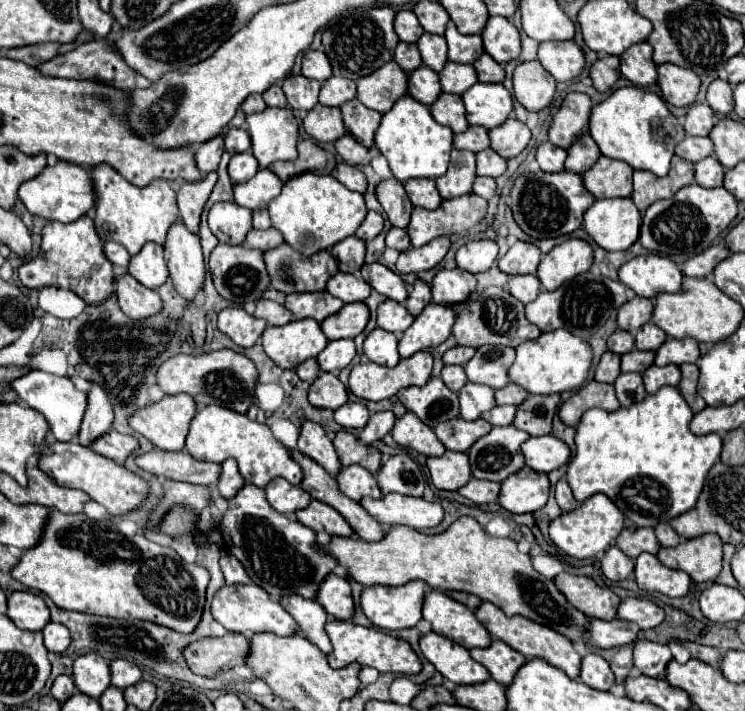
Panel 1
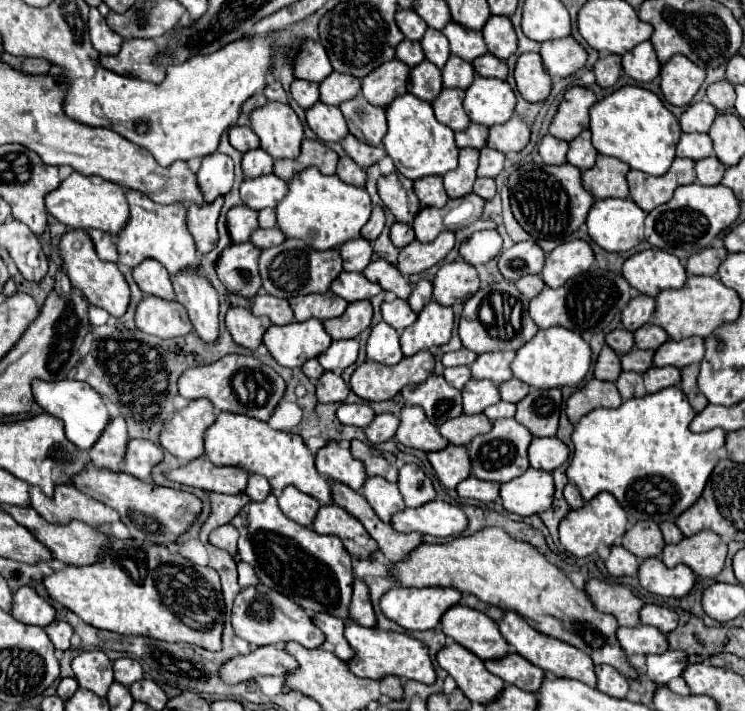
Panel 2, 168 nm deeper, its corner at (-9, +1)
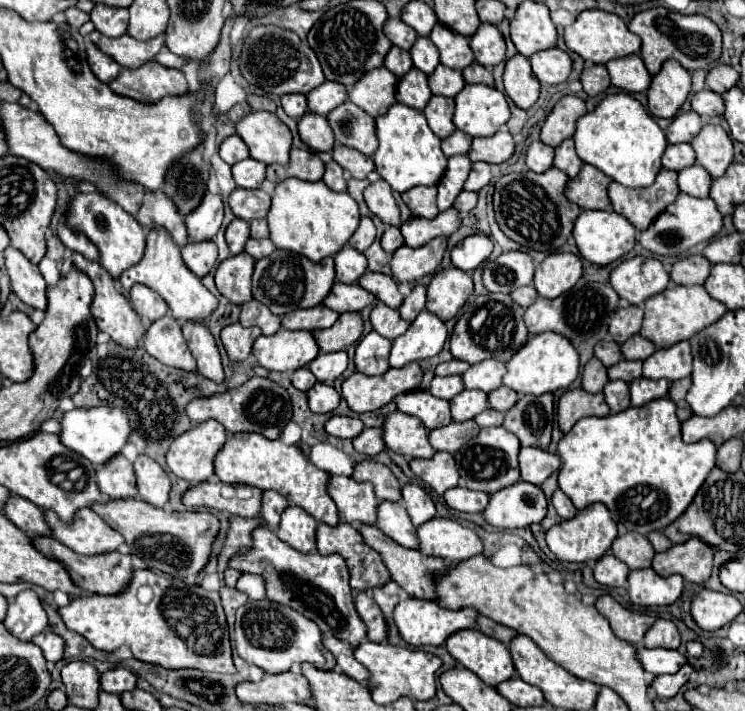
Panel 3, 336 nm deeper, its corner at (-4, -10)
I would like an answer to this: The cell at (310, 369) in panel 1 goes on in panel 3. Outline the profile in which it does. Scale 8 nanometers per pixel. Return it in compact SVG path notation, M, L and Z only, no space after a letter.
M307 367L297 369L297 371L293 373L293 377L291 377L293 387L295 387L295 389L299 389L299 391L309 391L309 389L313 387L313 383L315 383L315 381L317 381L317 379L313 377L313 373L311 373Z

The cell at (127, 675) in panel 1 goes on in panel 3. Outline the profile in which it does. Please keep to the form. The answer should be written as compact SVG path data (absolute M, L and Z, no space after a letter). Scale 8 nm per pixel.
M115 667L115 669L107 669L101 673L99 677L99 683L101 683L101 689L107 691L107 693L125 693L125 691L131 691L135 689L135 673L125 669L125 667Z

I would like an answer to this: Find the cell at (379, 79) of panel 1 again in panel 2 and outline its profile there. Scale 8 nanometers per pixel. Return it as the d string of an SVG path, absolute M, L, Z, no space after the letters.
M394 58L362 80L362 96L374 106L388 108L396 96L408 92L408 74L410 68L402 64L402 60Z

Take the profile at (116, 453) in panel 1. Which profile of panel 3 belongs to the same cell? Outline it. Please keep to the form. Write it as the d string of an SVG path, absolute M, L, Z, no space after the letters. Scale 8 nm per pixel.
M139 455L135 461L135 475L139 497L155 507L165 507L171 491L171 479L167 473L151 457Z

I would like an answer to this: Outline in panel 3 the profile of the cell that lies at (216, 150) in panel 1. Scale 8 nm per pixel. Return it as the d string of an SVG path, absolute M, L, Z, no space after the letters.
M207 191L201 205L185 217L185 225L189 231L189 241L209 241L215 239L223 221L223 203L221 195L215 191Z

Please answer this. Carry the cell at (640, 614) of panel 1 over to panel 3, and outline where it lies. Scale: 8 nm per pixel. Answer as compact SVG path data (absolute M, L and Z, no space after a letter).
M657 619L657 623L645 633L643 639L645 647L655 649L655 647L663 647L663 649L679 649L679 631L675 627L675 623L667 621L667 619Z

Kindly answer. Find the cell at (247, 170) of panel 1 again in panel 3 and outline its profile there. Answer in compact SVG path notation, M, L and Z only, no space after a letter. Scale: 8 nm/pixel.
M243 159L233 165L233 179L243 189L257 189L265 181L265 163L255 159Z

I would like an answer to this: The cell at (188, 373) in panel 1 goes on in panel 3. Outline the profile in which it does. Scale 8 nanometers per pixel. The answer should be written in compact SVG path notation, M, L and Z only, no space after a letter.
M251 377L239 389L227 389L225 393L219 393L219 395L213 395L213 397L193 399L187 405L187 415L189 415L189 419L193 423L203 423L203 421L215 419L229 433L251 431L251 433L259 433L259 435L263 435L267 439L279 439L281 431L285 429L285 425L293 417L293 407L291 407L289 393L281 385L273 383L271 379Z

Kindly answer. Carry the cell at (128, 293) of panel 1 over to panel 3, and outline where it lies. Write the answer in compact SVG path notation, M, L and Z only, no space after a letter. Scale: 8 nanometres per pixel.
M169 315L155 321L147 329L143 347L149 355L153 355L157 361L161 361L167 367L175 367L189 373L197 371L195 359L193 355L189 355L189 349L185 347L181 327Z

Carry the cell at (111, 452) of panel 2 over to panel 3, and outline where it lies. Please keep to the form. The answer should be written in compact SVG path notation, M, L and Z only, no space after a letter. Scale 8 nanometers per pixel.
M117 455L105 467L97 471L97 485L103 495L109 499L133 499L137 497L137 481L133 465L123 457Z

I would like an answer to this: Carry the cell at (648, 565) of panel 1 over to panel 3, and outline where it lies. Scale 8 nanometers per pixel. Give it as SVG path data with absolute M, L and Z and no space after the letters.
M653 569L631 571L627 577L627 593L631 603L651 607L651 605L669 605L679 599L683 591L681 575L659 577Z

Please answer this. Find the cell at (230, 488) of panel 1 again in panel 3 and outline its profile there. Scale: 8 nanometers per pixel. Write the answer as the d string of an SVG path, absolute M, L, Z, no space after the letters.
M265 491L263 495L263 519L265 523L275 531L277 525L279 525L279 519L281 519L281 511L285 511L285 507L289 505L289 501L277 493L277 491Z

